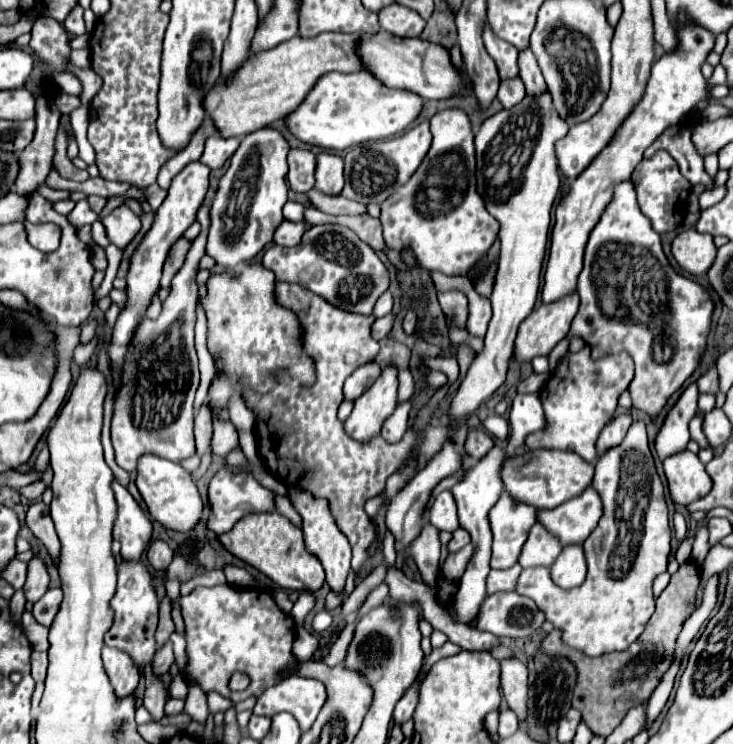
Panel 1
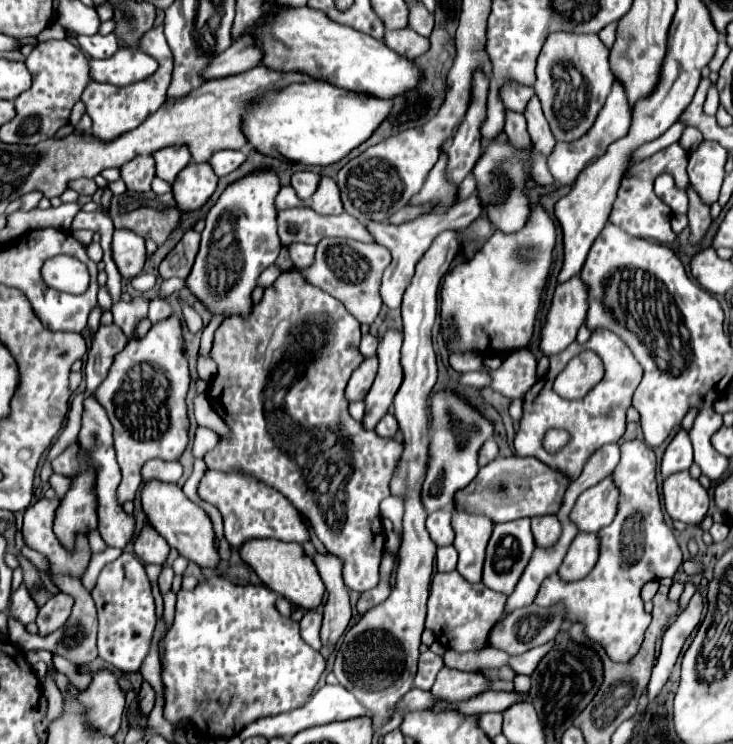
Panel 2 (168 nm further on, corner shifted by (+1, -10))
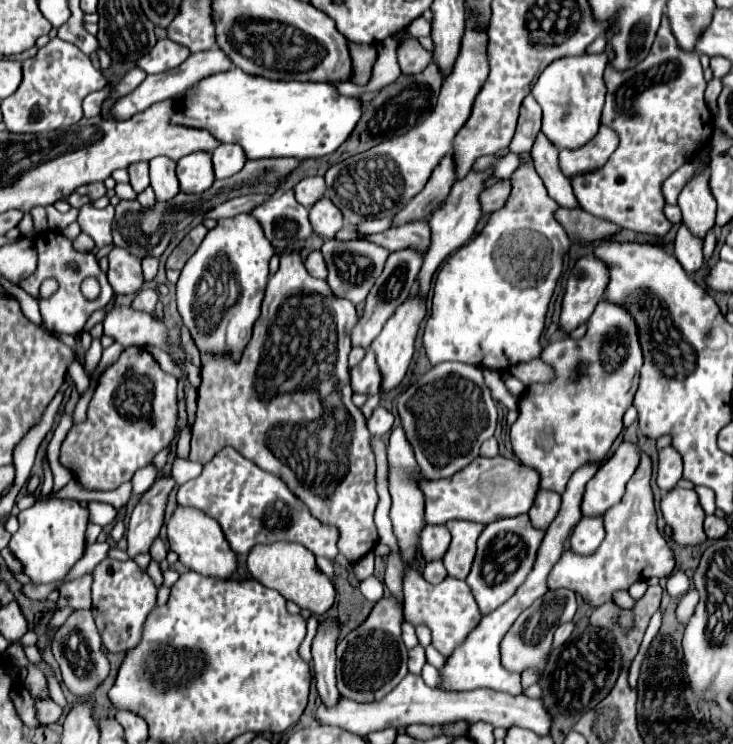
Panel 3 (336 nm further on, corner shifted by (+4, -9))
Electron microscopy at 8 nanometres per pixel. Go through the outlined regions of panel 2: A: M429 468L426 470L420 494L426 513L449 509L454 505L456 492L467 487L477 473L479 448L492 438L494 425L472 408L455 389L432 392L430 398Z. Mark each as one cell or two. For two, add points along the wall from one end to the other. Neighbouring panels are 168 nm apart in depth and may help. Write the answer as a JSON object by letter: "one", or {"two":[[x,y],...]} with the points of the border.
{"A":"one"}

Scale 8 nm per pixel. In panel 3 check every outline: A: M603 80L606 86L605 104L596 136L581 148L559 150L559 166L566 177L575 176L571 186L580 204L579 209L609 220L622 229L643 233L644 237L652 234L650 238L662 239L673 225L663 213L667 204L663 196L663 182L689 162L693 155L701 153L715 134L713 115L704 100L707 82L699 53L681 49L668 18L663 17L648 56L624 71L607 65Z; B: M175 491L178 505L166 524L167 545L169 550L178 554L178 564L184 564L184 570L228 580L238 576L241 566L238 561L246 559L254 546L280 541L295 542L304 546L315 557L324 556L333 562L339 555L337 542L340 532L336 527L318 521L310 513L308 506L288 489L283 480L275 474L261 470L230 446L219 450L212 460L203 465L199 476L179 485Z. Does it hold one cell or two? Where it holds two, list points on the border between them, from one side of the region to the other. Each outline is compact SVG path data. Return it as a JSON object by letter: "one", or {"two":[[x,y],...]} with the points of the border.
{"A":{"two":[[600,125],[606,125],[617,136],[615,150],[601,167],[574,175]]},"B":{"two":[[177,506],[189,506],[200,509],[211,517],[219,525],[229,547],[240,559]]}}

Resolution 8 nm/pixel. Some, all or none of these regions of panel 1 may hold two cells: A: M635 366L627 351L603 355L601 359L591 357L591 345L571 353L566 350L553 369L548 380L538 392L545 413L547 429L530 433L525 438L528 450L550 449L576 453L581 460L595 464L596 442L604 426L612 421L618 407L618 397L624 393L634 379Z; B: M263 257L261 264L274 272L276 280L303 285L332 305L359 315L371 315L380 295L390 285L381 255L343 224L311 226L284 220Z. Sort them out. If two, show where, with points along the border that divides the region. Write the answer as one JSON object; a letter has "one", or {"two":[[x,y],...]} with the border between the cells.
{"A":"one","B":{"two":[[308,225],[304,230],[302,238],[294,246],[288,247],[273,244]]}}

